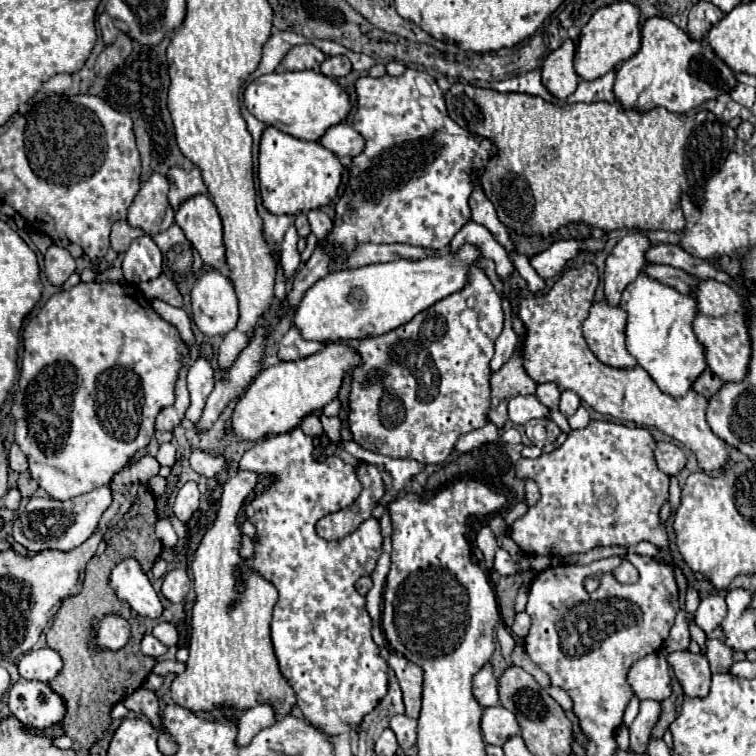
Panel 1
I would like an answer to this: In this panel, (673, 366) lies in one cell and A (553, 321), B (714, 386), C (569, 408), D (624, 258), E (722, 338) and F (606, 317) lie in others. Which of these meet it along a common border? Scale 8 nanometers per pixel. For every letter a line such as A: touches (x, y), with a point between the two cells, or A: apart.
A: touches (659, 387)
B: touches (697, 377)
C: apart
D: touches (628, 285)
E: touches (696, 334)
F: touches (625, 335)

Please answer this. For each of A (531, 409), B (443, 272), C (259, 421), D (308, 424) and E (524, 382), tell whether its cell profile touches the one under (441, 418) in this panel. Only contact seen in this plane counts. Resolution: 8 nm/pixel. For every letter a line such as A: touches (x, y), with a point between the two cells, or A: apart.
A: apart
B: touches (423, 309)
C: touches (359, 361)
D: apart
E: touches (490, 397)

